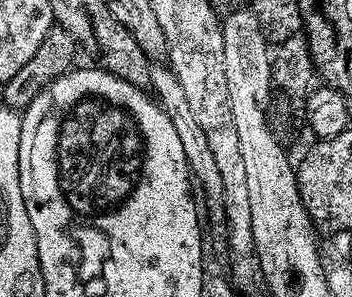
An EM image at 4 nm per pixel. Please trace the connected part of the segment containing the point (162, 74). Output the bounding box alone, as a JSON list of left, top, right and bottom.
[150,65,224,224]

